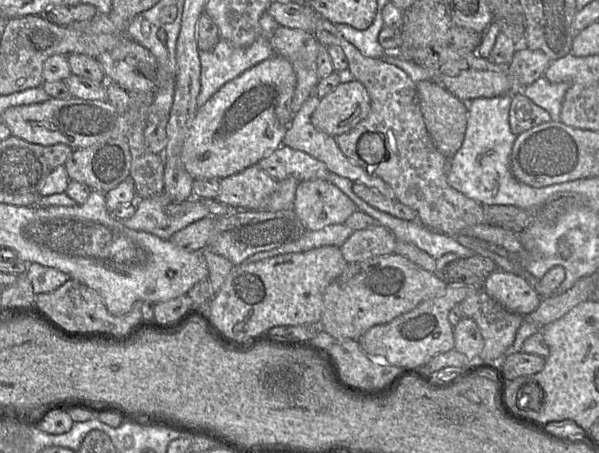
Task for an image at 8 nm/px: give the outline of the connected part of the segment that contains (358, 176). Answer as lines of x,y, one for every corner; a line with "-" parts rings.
315,94
311,95
301,106
301,108
298,110
298,112
293,116
286,134
283,138
282,145
288,146
292,149
305,152
306,154
310,155
311,157
321,161
324,163
326,168
329,172
334,173
340,177
344,177
349,179
350,181
354,183
361,183
378,193
380,193
382,196
395,200
396,196
392,188
384,182
381,178
370,176
366,173
366,171
360,167
359,165
356,165
354,162
349,160
339,149
336,138
333,136
330,136
326,133
323,133
319,130
317,130
311,121
311,116
316,109
320,98
318,98

